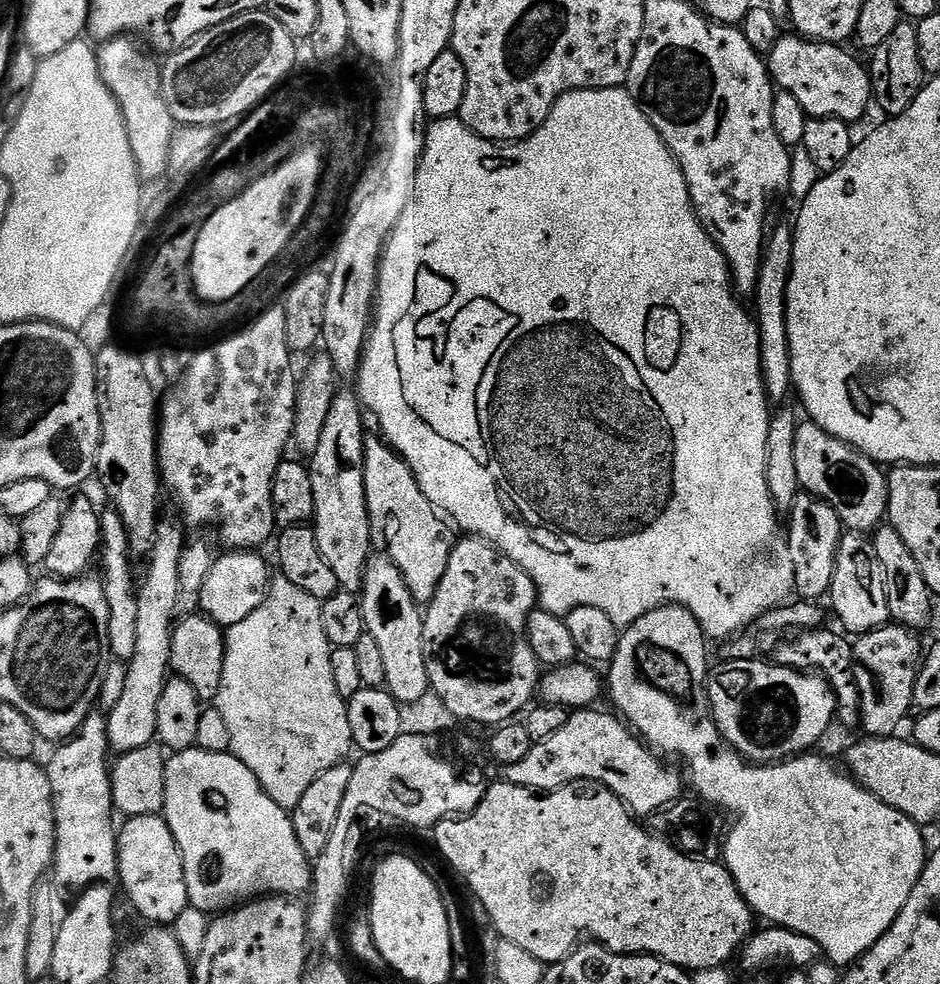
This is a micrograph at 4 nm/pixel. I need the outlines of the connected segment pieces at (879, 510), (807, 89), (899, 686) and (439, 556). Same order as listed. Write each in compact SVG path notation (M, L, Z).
M800 422L794 434L794 466L798 469L798 482L807 495L816 496L830 505L838 514L841 524L849 533L871 534L885 523L888 514L888 477L885 469L846 442L826 434L822 426Z
M799 34L781 35L771 51L767 53L766 63L772 76L772 83L779 91L794 94L802 105L802 110L810 118L838 118L849 126L855 125L873 103L872 78L867 67L864 68L847 52L847 47L839 44L822 44Z
M895 622L867 632L855 641L852 659L860 691L860 723L868 736L896 736L900 723L912 712L914 682L922 659L922 644L913 629Z
M369 435L365 439L364 481L372 547L398 566L416 603L427 606L442 582L442 574L446 574L446 562L450 562L454 535L440 521L442 516L437 505L418 486L407 459L397 449L396 452L387 448L376 436Z

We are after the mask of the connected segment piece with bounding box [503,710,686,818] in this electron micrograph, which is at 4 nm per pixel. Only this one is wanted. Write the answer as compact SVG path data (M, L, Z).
M573 711L562 730L550 734L550 738L535 741L522 762L507 765L503 779L541 794L570 782L597 780L618 794L629 812L640 818L653 816L658 809L681 799L683 792L680 791L686 788L681 773L679 776L674 769L667 768L660 761L663 759L619 715L596 711Z

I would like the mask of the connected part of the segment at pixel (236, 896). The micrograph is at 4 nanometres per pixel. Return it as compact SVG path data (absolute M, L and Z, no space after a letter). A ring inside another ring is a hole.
M195 746L187 748L185 752L177 752L167 757L168 765L166 766L166 802L162 813L164 821L170 826L174 838L178 842L178 850L182 854L184 863L184 873L186 874L186 890L188 891L188 903L193 909L197 908L200 912L212 912L211 914L223 914L245 902L251 902L257 898L267 898L271 895L286 896L289 898L299 897L299 892L307 893L312 887L312 864L302 846L298 846L298 834L294 834L292 817L289 809L278 806L266 790L250 774L250 769L246 767L246 762L242 762L231 752L214 754L207 752Z

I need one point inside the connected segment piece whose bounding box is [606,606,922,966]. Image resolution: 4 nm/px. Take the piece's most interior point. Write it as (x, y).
(811, 850)

